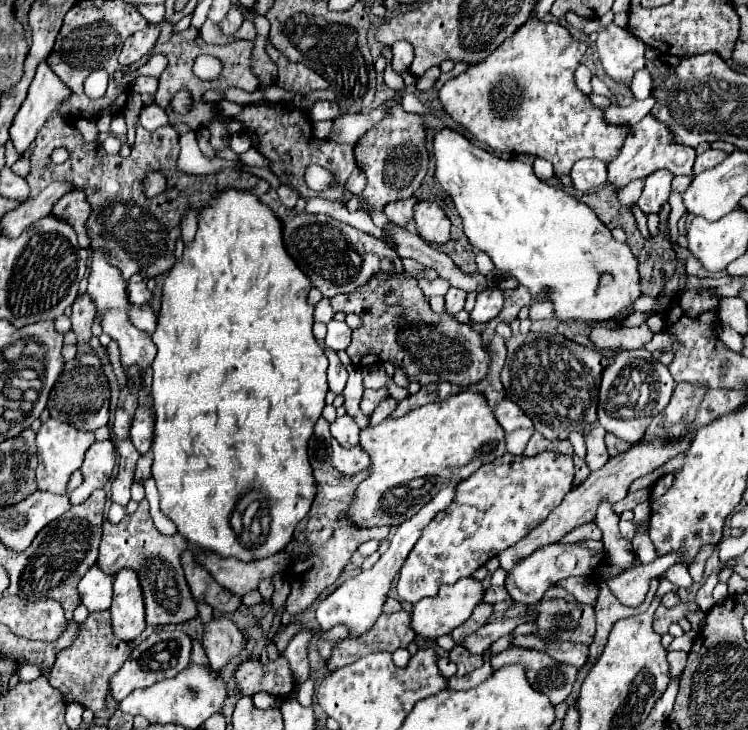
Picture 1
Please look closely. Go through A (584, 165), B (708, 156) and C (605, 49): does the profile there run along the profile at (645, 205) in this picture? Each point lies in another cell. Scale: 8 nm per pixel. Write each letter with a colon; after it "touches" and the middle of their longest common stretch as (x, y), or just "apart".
A: apart
B: apart
C: apart

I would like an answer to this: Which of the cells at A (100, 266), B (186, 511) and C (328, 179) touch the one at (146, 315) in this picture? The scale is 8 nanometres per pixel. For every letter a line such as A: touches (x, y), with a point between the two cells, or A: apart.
A: touches (133, 325)
B: touches (156, 323)
C: apart

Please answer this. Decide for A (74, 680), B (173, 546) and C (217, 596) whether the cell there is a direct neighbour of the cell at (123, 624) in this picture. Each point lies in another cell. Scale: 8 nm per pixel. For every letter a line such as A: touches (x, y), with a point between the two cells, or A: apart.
A: touches (113, 631)
B: touches (140, 587)
C: apart

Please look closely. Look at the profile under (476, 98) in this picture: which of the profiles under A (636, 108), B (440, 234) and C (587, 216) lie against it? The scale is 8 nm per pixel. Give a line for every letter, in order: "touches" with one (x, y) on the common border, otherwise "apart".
A: touches (610, 123)
B: apart
C: touches (490, 150)

